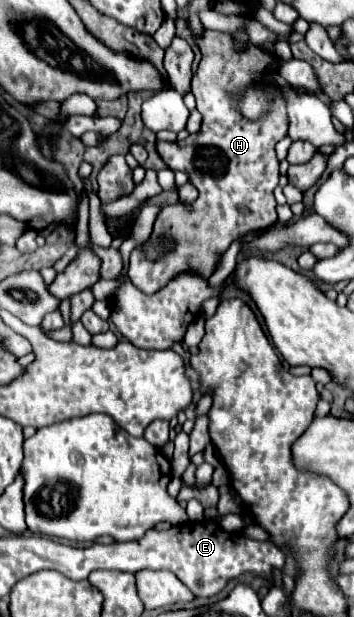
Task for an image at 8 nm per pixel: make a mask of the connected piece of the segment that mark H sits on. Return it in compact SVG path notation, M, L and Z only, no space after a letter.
M207 30L205 36L197 42L203 52L203 58L197 72L193 74L191 86L193 86L193 96L197 100L197 110L203 116L201 130L177 142L157 140L157 152L161 160L167 164L167 168L181 170L189 176L189 182L197 186L199 196L191 204L175 204L159 212L153 228L157 228L159 232L169 232L169 236L177 240L175 248L165 255L165 260L157 260L157 264L149 264L149 260L145 260L143 256L137 256L137 252L130 255L129 278L145 294L154 294L157 290L161 290L163 284L167 286L169 278L179 276L185 270L189 272L195 270L195 274L209 278L216 269L218 258L229 248L229 244L235 238L239 238L241 234L249 230L269 228L277 222L273 190L279 182L279 160L275 156L275 144L287 136L289 118L285 112L285 104L283 100L277 98L267 116L263 116L259 122L249 122L233 108L233 100L231 100L231 92L239 92L243 86L265 84L265 70L271 72L275 68L275 58L269 52L259 50L257 46L249 46L245 52L239 52L233 48L231 36L223 32Z

